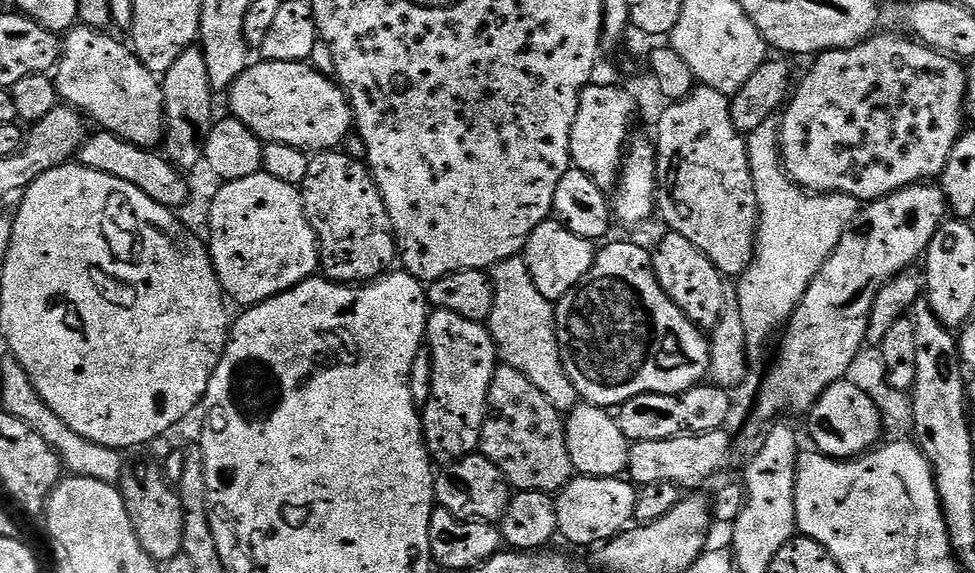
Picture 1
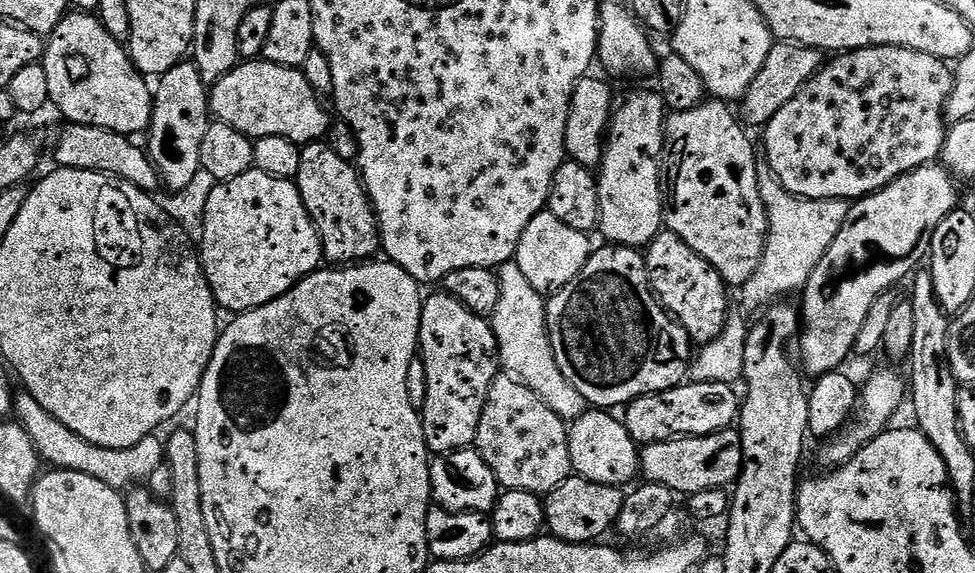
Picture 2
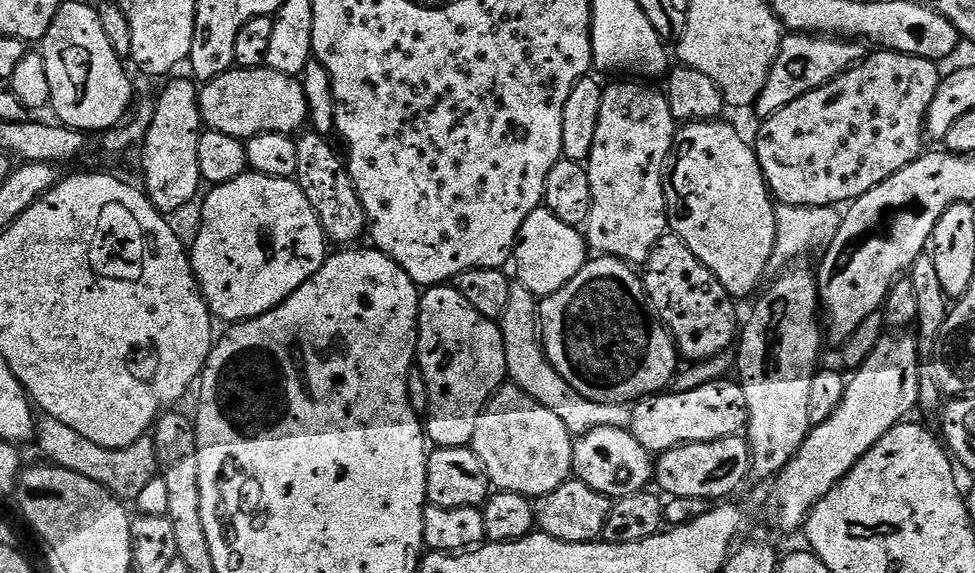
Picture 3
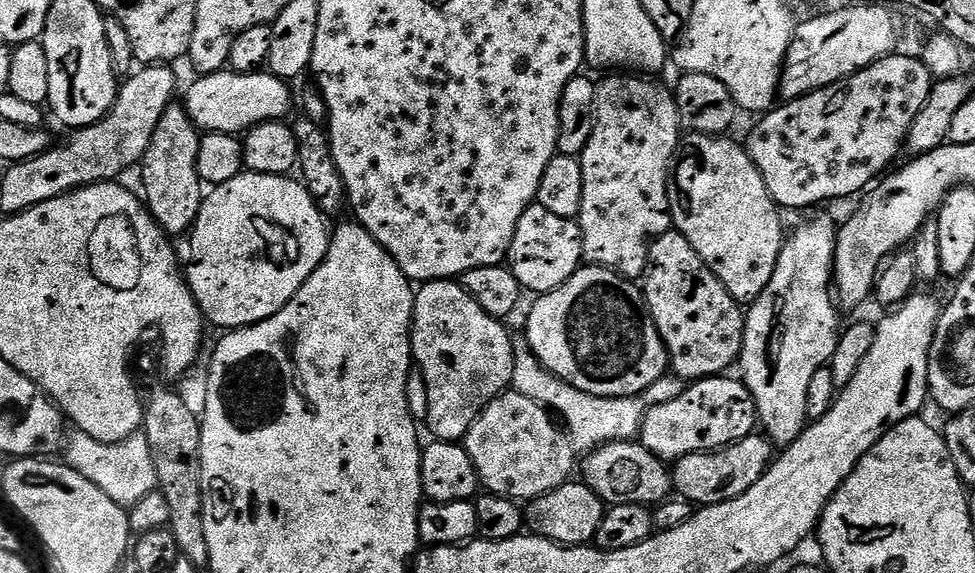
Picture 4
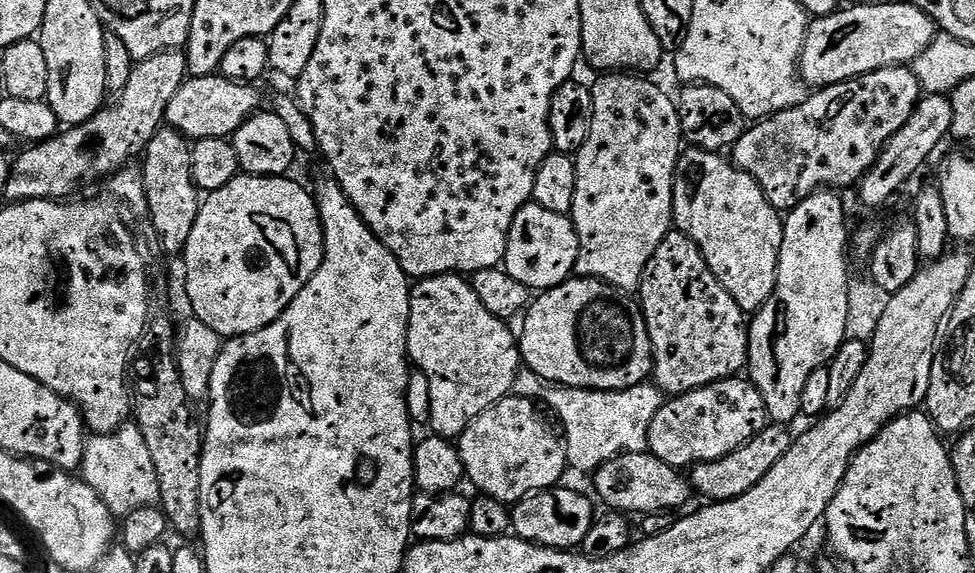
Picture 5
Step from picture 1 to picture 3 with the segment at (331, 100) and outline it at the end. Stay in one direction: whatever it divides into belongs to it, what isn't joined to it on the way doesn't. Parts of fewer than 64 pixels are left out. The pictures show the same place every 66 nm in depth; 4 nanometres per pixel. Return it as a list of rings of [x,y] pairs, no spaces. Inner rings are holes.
[[[267,66],[233,67],[199,89],[200,112],[211,131],[230,134],[245,142],[267,132],[292,136],[299,133],[308,120],[308,96],[300,82],[297,77],[287,76]]]

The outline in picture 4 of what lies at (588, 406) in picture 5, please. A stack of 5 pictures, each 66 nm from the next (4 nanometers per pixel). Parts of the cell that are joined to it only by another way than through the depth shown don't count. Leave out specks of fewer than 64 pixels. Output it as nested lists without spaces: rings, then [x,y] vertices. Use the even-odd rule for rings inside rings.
[[[513,339],[514,346],[514,374],[512,375],[511,387],[515,391],[526,394],[526,398],[534,398],[551,410],[562,421],[573,448],[577,453],[587,454],[600,448],[604,444],[612,444],[615,440],[635,441],[640,434],[640,427],[644,421],[644,415],[654,404],[670,402],[678,398],[686,387],[685,381],[677,378],[675,374],[665,374],[654,386],[650,386],[641,396],[622,398],[618,402],[620,412],[612,412],[614,402],[610,398],[602,398],[594,394],[586,394],[566,381],[558,379],[552,372],[547,372],[540,364],[540,359],[532,353],[527,339]]]

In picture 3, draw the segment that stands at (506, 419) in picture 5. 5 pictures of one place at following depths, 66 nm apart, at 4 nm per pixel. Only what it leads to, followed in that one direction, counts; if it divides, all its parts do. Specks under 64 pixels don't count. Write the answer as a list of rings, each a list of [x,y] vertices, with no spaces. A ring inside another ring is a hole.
[[[508,382],[484,407],[484,413],[478,418],[478,426],[474,426],[474,438],[470,447],[474,454],[478,454],[493,489],[535,498],[550,494],[558,490],[558,486],[573,479],[573,443],[572,431],[568,429],[566,422],[562,422],[562,418],[558,418],[558,414],[554,414],[554,410],[542,406],[537,400],[530,398],[530,394]]]

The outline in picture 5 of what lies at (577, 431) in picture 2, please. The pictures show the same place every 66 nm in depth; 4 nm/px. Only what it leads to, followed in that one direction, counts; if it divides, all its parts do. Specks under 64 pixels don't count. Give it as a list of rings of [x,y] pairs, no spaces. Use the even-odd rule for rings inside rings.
[[[623,452],[604,465],[597,468],[594,473],[596,479],[596,492],[605,504],[605,509],[613,513],[631,514],[637,512],[637,517],[654,515],[656,512],[675,513],[690,496],[690,484],[684,480],[677,469],[671,468],[651,452]]]

